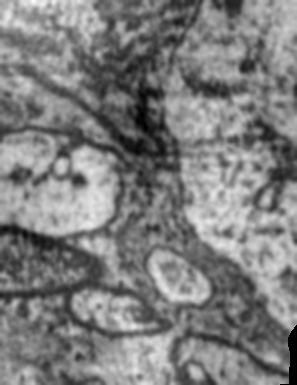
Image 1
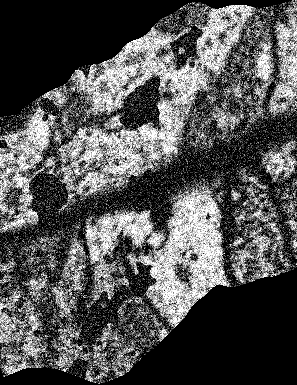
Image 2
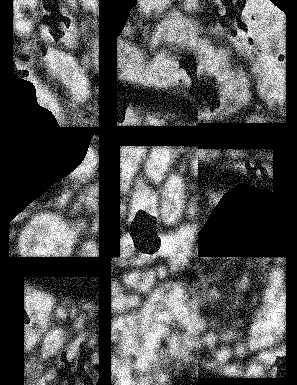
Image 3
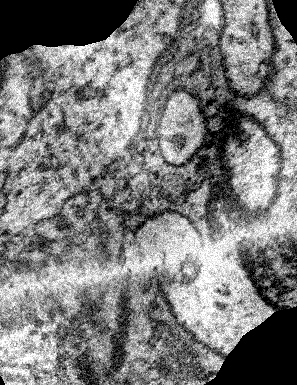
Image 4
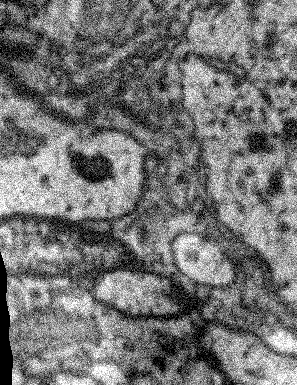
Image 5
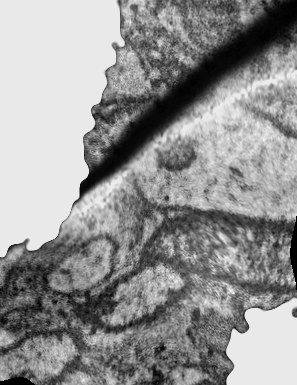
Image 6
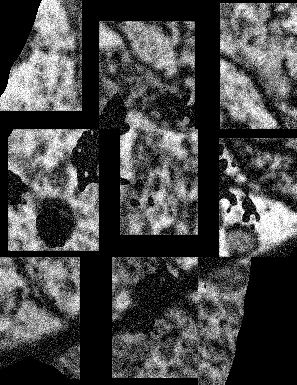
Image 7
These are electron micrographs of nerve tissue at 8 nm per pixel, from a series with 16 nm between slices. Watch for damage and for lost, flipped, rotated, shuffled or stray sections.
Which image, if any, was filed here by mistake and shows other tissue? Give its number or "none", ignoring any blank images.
3

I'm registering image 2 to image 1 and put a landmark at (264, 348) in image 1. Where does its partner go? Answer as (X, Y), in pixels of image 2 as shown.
(257, 76)

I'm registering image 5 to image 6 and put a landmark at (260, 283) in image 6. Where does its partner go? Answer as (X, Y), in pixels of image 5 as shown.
(34, 269)

